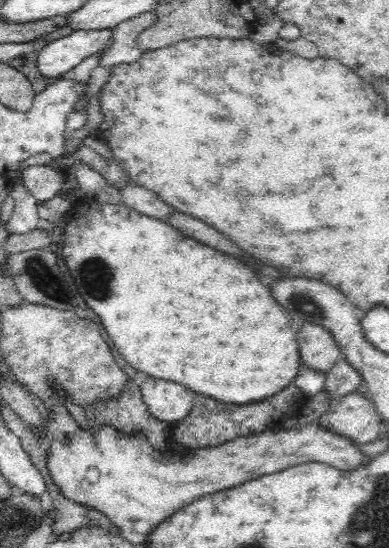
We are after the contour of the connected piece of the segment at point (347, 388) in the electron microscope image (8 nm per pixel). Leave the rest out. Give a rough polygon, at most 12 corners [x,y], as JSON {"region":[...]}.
{"region":[[341,357],[325,374],[323,391],[333,403],[355,392],[359,372]]}

